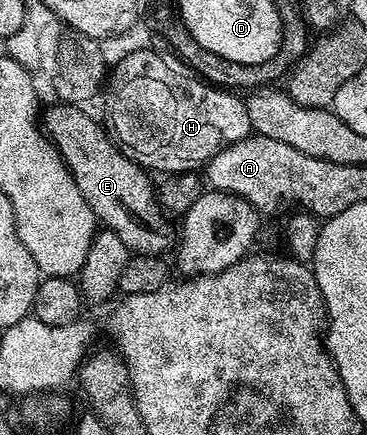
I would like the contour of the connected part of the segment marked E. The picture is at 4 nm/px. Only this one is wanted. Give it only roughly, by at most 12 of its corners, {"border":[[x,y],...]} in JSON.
{"border":[[73,101],[43,130],[83,201],[123,245],[161,255],[175,231],[150,172]]}

